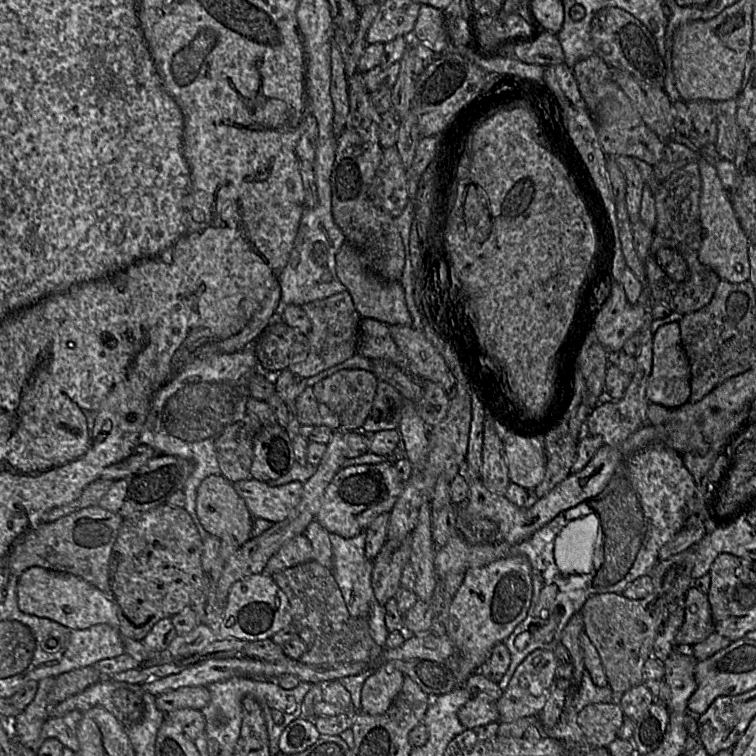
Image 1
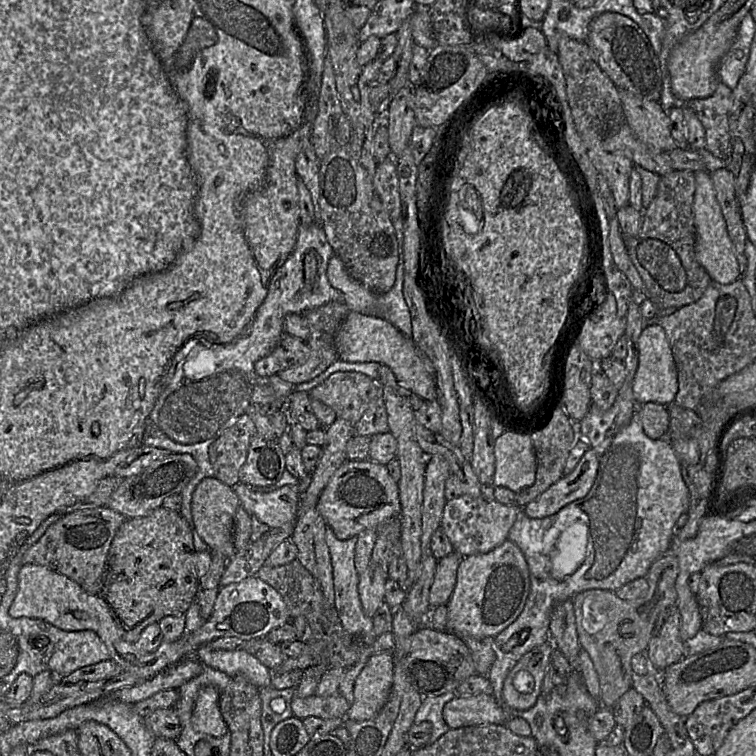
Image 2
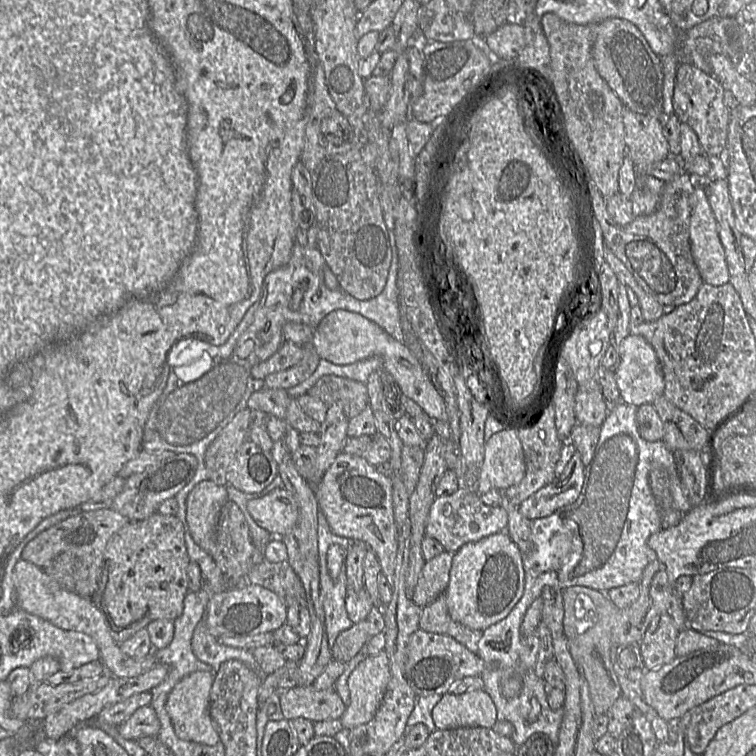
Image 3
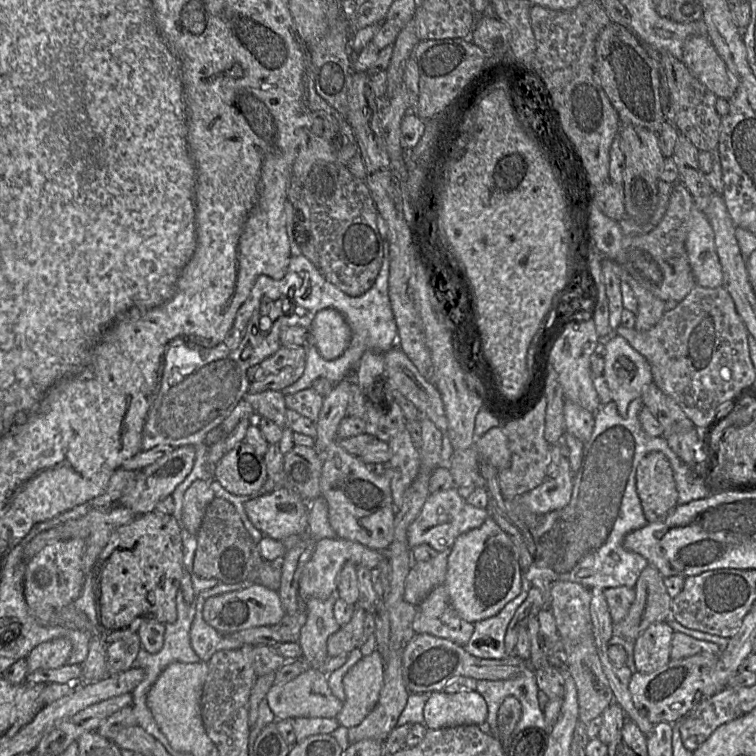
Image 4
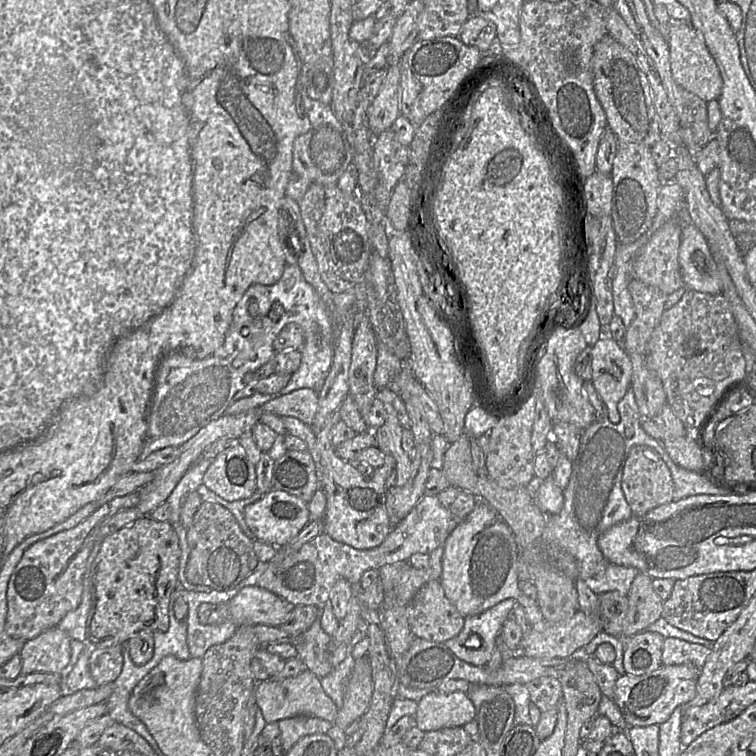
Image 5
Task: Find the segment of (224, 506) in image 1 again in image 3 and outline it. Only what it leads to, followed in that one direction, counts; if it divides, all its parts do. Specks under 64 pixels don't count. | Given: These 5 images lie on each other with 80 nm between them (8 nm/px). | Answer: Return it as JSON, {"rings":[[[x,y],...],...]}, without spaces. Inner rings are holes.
{"rings":[[[212,480],[199,482],[186,499],[186,521],[192,538],[212,558],[221,508],[229,501],[227,489]]]}

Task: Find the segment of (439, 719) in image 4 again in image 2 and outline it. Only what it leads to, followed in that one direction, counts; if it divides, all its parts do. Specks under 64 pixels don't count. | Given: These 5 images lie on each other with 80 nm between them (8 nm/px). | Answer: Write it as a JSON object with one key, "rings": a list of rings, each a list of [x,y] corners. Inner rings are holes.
{"rings":[[[491,695],[457,696],[443,708],[443,718],[451,729],[467,726],[502,724],[507,715]]]}

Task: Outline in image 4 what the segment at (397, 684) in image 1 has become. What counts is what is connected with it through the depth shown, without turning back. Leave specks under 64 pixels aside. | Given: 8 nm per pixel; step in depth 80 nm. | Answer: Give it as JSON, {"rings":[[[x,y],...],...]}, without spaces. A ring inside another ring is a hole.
{"rings":[[[378,651],[361,658],[344,676],[345,702],[336,716],[340,726],[352,728],[360,724],[374,709],[384,683],[385,660]]]}

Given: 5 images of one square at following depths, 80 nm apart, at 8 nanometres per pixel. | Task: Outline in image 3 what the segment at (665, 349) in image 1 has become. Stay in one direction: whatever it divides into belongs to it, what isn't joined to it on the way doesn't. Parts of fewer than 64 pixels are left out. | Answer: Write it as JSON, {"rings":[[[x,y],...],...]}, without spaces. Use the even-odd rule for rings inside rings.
{"rings":[[[629,335],[619,345],[619,361],[614,369],[622,402],[637,407],[652,404],[664,395],[664,377],[653,347],[641,336]]]}

